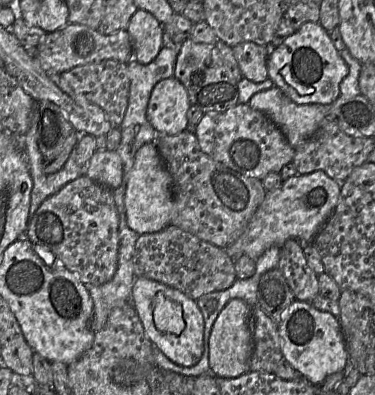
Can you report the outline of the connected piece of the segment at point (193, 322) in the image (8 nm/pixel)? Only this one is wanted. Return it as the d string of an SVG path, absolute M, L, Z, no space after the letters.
M136 277L130 301L133 302L147 337L168 359L183 367L199 362L204 353L205 321L196 300L153 279Z

